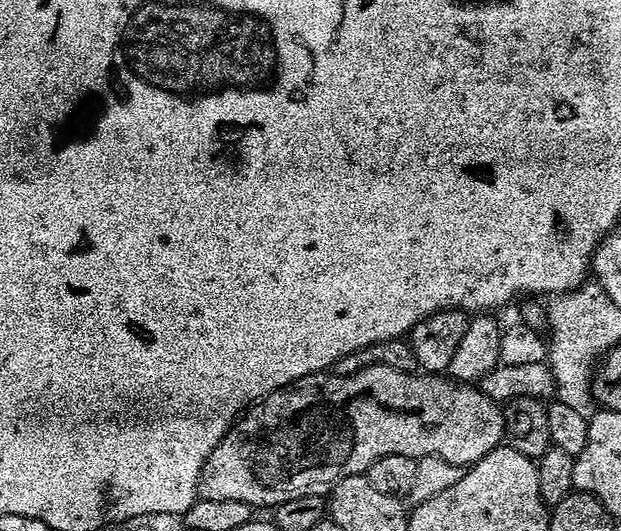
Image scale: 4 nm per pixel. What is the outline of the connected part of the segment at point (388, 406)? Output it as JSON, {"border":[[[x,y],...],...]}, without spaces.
{"border":[[[371,364],[365,368],[358,369],[354,374],[346,374],[345,376],[329,374],[327,371],[303,376],[294,383],[287,384],[285,388],[279,388],[263,396],[261,400],[244,409],[240,413],[238,420],[239,423],[229,428],[227,434],[214,446],[210,458],[206,458],[206,462],[200,471],[198,496],[202,500],[231,498],[233,502],[246,502],[256,510],[260,510],[260,508],[275,509],[277,504],[290,502],[290,498],[324,496],[331,489],[332,485],[337,480],[341,480],[342,477],[358,476],[367,473],[368,467],[379,456],[389,456],[390,454],[402,454],[403,456],[413,458],[441,456],[446,458],[446,462],[454,462],[461,466],[471,466],[478,463],[490,450],[501,447],[504,440],[504,414],[501,405],[497,401],[490,399],[478,386],[473,386],[468,382],[453,383],[451,379],[445,378],[440,374],[421,374],[419,371],[403,372],[402,370],[394,370],[385,364]]]}

